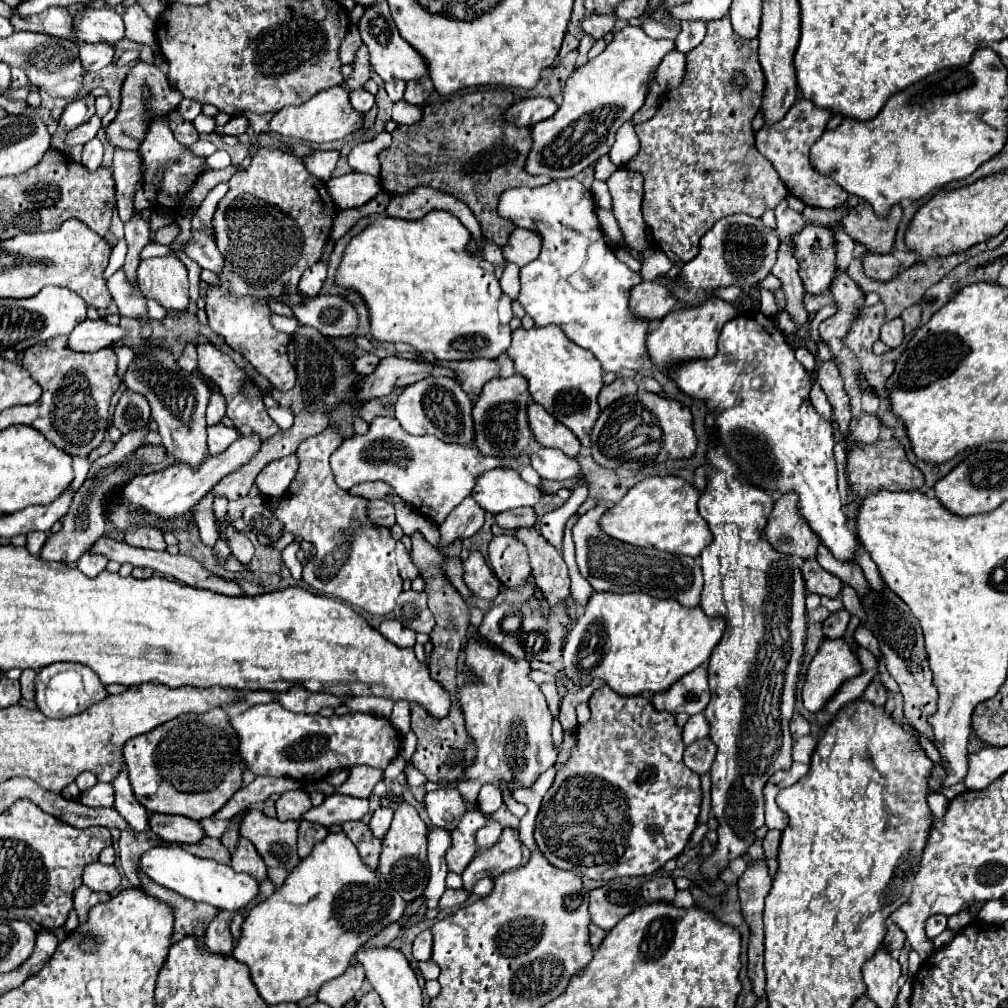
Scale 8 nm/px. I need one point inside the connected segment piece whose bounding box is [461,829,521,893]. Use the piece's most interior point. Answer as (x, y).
(506, 854)

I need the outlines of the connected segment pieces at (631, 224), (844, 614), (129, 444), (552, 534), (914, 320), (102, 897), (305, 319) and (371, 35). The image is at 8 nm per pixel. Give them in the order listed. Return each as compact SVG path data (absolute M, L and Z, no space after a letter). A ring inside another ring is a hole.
M621 167L607 179L613 215L621 229L623 241L631 251L643 253L649 249L647 227L641 215L641 199L643 199L643 177L639 173L623 171Z
M841 609L837 613L831 613L825 621L823 621L823 633L827 639L839 639L843 637L845 629L849 623L849 611Z
M143 427L143 429L139 429L139 431L131 431L131 433L123 435L121 441L113 447L111 453L107 453L107 455L103 455L103 457L99 457L97 461L91 463L91 469L89 469L87 477L97 475L99 469L107 469L107 467L111 467L111 465L121 463L127 455L131 455L137 447L141 447L141 445L145 443L145 435L147 435L147 431L149 431L149 427Z
M577 485L571 489L571 497L563 503L563 507L545 513L539 519L539 531L541 535L557 547L557 551L563 551L563 527L571 515L577 513L579 505L587 499L587 485Z
M913 305L913 307L905 309L901 313L901 319L903 319L907 331L915 331L921 325L921 307L919 305Z
M81 885L81 887L77 887L77 891L75 891L73 897L75 897L75 899L73 899L73 909L75 909L77 917L83 921L83 919L87 917L87 911L89 911L93 905L97 905L97 903L101 903L101 901L107 901L111 895L109 895L109 893L95 893L95 891L91 891L89 887Z
M337 295L307 297L305 305L291 305L295 319L319 329L327 337L347 337L357 327L357 311Z
M387 1L383 3L373 3L369 7L365 7L361 19L355 23L361 39L369 51L369 63L371 69L383 79L383 81L391 81L391 79L403 79L403 81L411 81L411 79L421 79L423 75L427 75L427 67L423 63L423 57L417 55L417 51L405 41L401 39L391 13L389 13L389 5Z

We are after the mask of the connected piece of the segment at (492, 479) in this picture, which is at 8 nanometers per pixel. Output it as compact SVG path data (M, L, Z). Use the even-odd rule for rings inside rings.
M491 469L483 473L473 493L475 501L493 515L517 507L533 507L541 497L541 491L525 483L513 469Z

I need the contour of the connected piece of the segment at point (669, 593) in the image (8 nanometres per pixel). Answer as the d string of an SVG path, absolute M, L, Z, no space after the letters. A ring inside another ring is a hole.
M597 499L597 505L581 515L573 527L577 565L591 587L605 593L649 593L657 599L675 599L683 607L697 607L703 589L703 575L697 561L693 557L635 547L607 537L599 527L599 517L605 509L605 499Z

